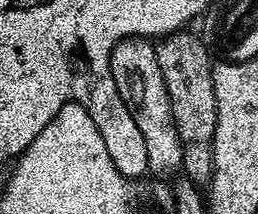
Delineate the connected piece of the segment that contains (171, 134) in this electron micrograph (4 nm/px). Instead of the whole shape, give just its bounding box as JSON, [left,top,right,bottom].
[111,38,183,179]

